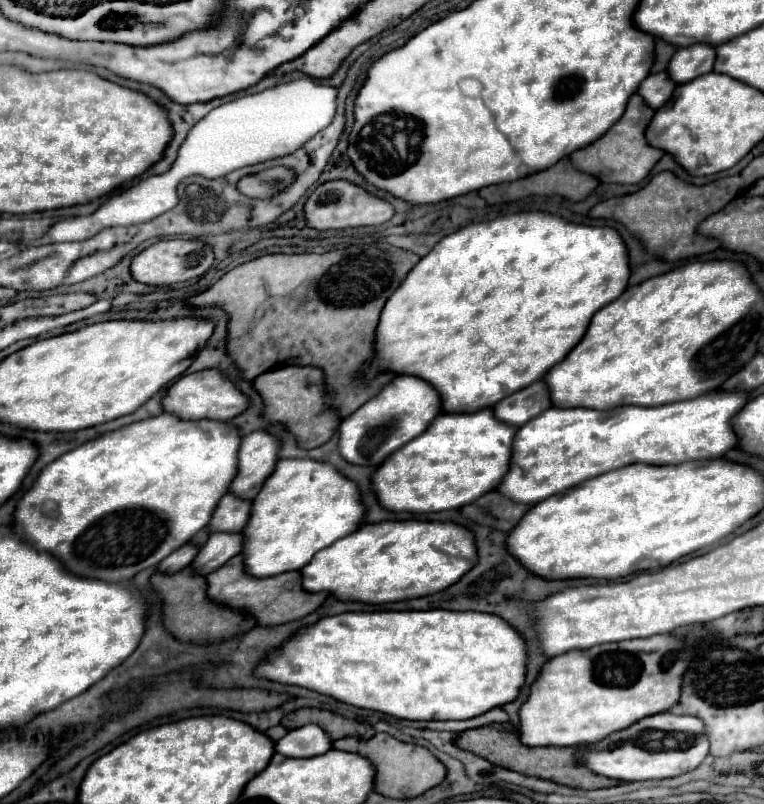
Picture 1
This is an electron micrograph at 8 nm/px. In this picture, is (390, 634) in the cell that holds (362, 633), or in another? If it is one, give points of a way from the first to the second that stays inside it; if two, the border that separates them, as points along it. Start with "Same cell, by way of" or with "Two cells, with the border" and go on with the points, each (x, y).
Same cell, by way of (378, 645)

